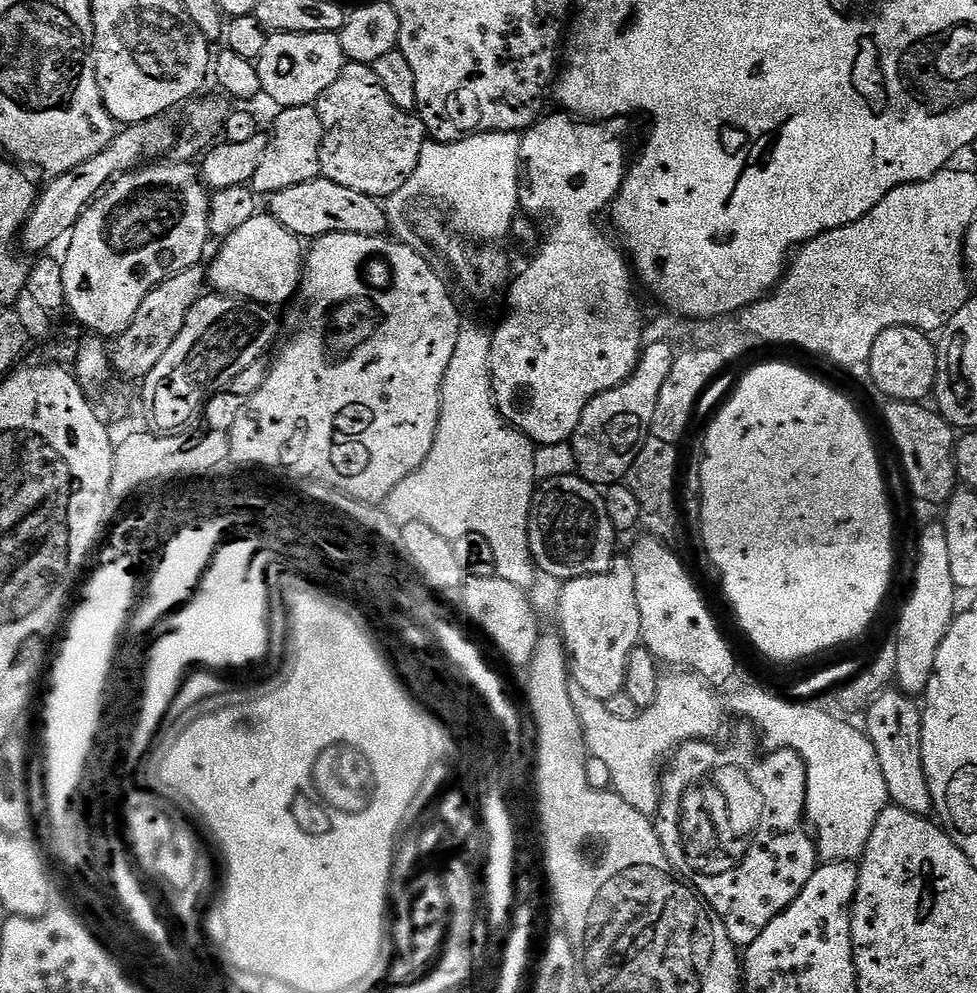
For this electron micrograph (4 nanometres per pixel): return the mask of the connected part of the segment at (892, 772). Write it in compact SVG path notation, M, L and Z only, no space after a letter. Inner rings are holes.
M883 692L864 713L862 728L868 733L868 740L874 746L874 754L878 754L878 766L882 766L882 778L886 778L889 801L897 808L910 810L910 814L931 817L934 812L932 795L922 762L921 705L905 692Z

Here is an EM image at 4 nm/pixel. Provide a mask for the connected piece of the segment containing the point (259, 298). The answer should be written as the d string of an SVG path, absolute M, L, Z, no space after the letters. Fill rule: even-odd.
M258 214L250 218L250 222L245 222L243 226L238 226L234 234L223 237L220 253L216 256L216 261L206 272L207 279L212 282L216 288L215 291L220 294L231 294L246 300L253 300L259 304L277 306L284 304L293 295L299 293L300 282L304 274L305 249L300 249L302 244L301 237L296 236L286 226L279 224L271 214Z

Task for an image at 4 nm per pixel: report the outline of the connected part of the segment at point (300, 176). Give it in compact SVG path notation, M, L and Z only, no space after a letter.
M307 104L281 108L275 114L276 121L273 122L272 132L268 136L266 154L262 154L262 162L258 162L258 170L254 170L250 185L253 192L264 198L272 197L278 190L290 190L290 186L302 186L302 182L310 182L320 176L324 127L315 107Z

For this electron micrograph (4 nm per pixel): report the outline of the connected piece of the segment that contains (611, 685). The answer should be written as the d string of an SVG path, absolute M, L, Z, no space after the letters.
M618 558L611 570L567 581L561 590L558 631L568 647L570 676L590 698L605 701L624 691L626 662L641 643L638 598L631 559Z

